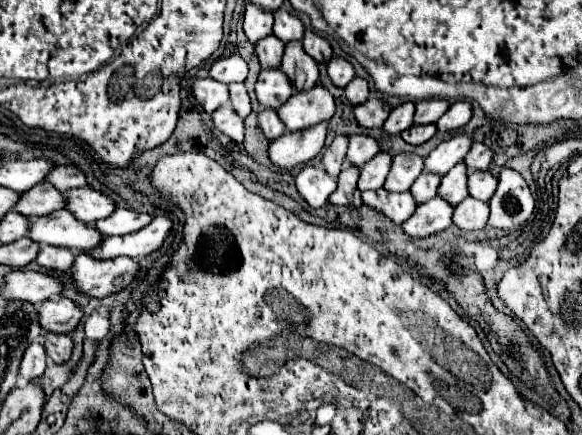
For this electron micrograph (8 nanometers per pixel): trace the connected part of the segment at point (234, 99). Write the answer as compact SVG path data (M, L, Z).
M231 83L229 93L231 93L231 103L233 103L235 111L241 117L247 117L251 113L251 99L249 99L245 83Z

